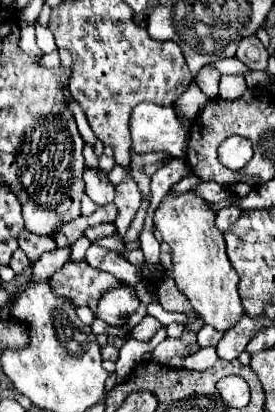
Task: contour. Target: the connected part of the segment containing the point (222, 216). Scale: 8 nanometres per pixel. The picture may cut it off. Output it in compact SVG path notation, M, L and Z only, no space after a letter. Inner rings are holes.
M227 205L223 209L217 211L217 219L215 219L215 225L221 229L221 231L227 231L239 217L241 217L243 209L239 205Z

